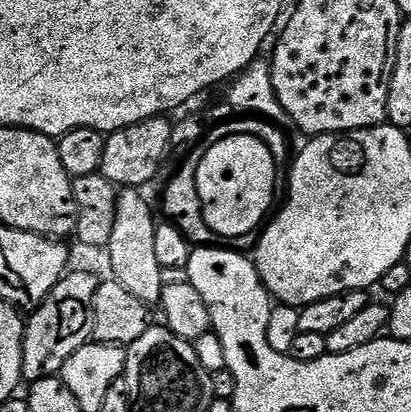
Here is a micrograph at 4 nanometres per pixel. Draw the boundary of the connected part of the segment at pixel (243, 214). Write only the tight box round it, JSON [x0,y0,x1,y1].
[195,133,277,238]

